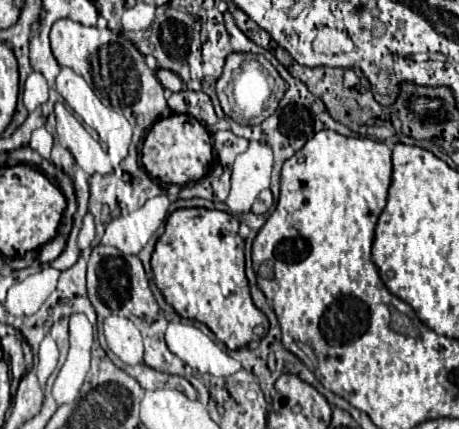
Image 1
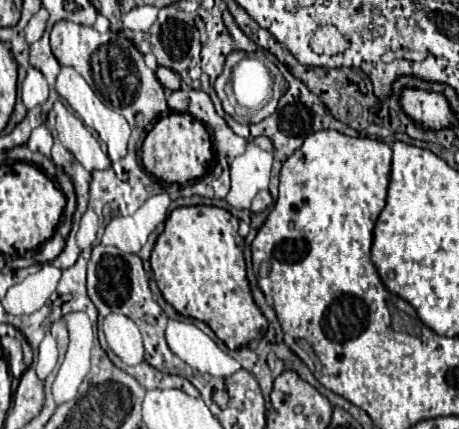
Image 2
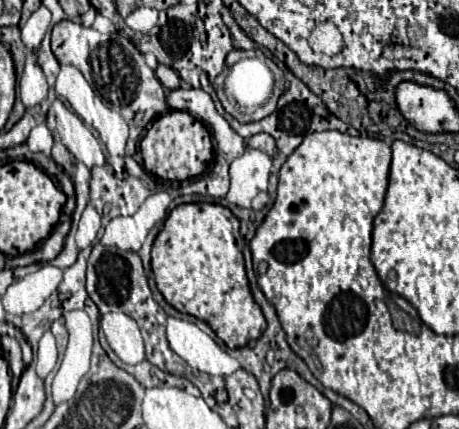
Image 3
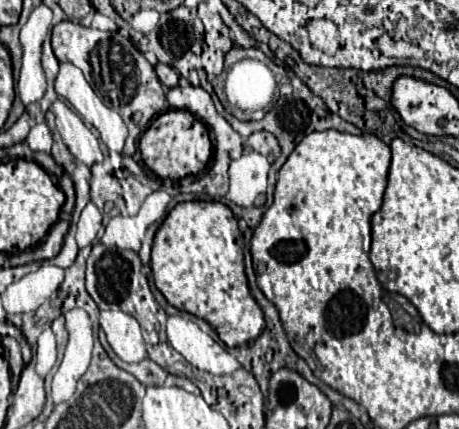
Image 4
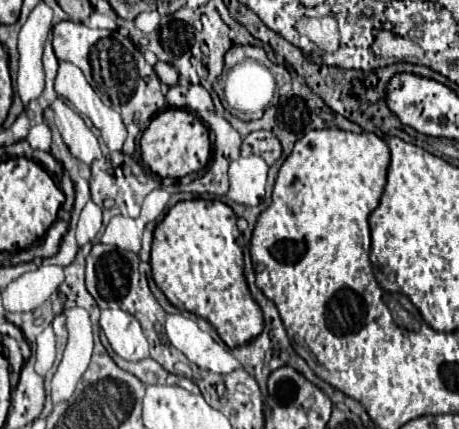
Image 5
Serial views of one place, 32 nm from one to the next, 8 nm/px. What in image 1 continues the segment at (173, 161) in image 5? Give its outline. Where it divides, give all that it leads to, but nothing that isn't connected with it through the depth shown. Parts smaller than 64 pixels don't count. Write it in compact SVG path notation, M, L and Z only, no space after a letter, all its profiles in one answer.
M172 114L160 118L148 132L142 144L142 164L146 172L164 184L190 184L204 178L208 164L212 162L210 132L192 116Z

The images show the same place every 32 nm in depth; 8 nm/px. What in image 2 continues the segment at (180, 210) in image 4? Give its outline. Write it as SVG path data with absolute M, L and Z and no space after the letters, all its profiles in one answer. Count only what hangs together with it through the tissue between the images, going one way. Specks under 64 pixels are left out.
M176 208L170 212L150 260L154 280L164 300L172 304L178 314L206 322L230 350L244 346L254 330L260 330L260 338L268 330L268 320L250 294L242 252L244 245L238 240L241 239L238 229L238 218L222 208Z

